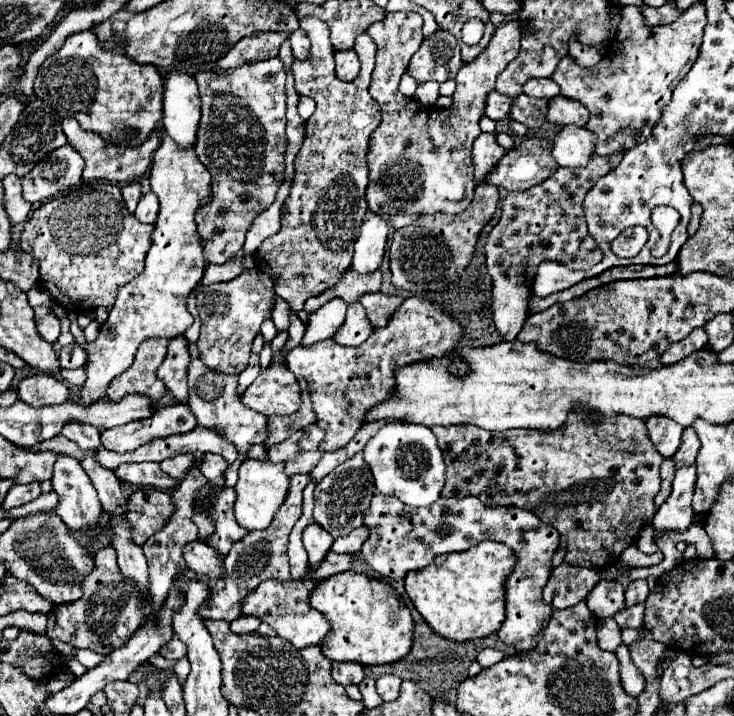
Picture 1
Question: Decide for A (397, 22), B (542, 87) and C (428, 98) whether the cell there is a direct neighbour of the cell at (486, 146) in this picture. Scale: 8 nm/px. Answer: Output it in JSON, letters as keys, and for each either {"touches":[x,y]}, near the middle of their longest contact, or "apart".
{"A":{"touches":[472,159]},"B":"apart","C":"apart"}

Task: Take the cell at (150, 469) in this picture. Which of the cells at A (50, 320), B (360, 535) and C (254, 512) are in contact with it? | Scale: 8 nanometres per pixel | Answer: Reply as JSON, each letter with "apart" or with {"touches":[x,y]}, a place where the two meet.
{"A":"apart","B":"apart","C":"apart"}

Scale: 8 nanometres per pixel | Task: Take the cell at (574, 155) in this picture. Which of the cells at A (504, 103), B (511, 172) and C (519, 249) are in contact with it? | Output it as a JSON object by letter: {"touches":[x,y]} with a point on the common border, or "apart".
{"A":"apart","B":{"touches":[552,155]},"C":{"touches":[577,166]}}

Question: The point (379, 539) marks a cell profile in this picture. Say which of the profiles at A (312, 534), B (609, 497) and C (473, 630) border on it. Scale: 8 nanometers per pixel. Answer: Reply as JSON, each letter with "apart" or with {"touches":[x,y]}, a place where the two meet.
{"A":"apart","B":{"touches":[509,505]},"C":{"touches":[468,549]}}

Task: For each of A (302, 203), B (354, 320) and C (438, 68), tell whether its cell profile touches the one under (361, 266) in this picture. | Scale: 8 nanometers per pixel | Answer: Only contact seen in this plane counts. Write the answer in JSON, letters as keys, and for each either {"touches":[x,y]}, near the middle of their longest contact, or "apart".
{"A":{"touches":[355,241]},"B":"apart","C":"apart"}

